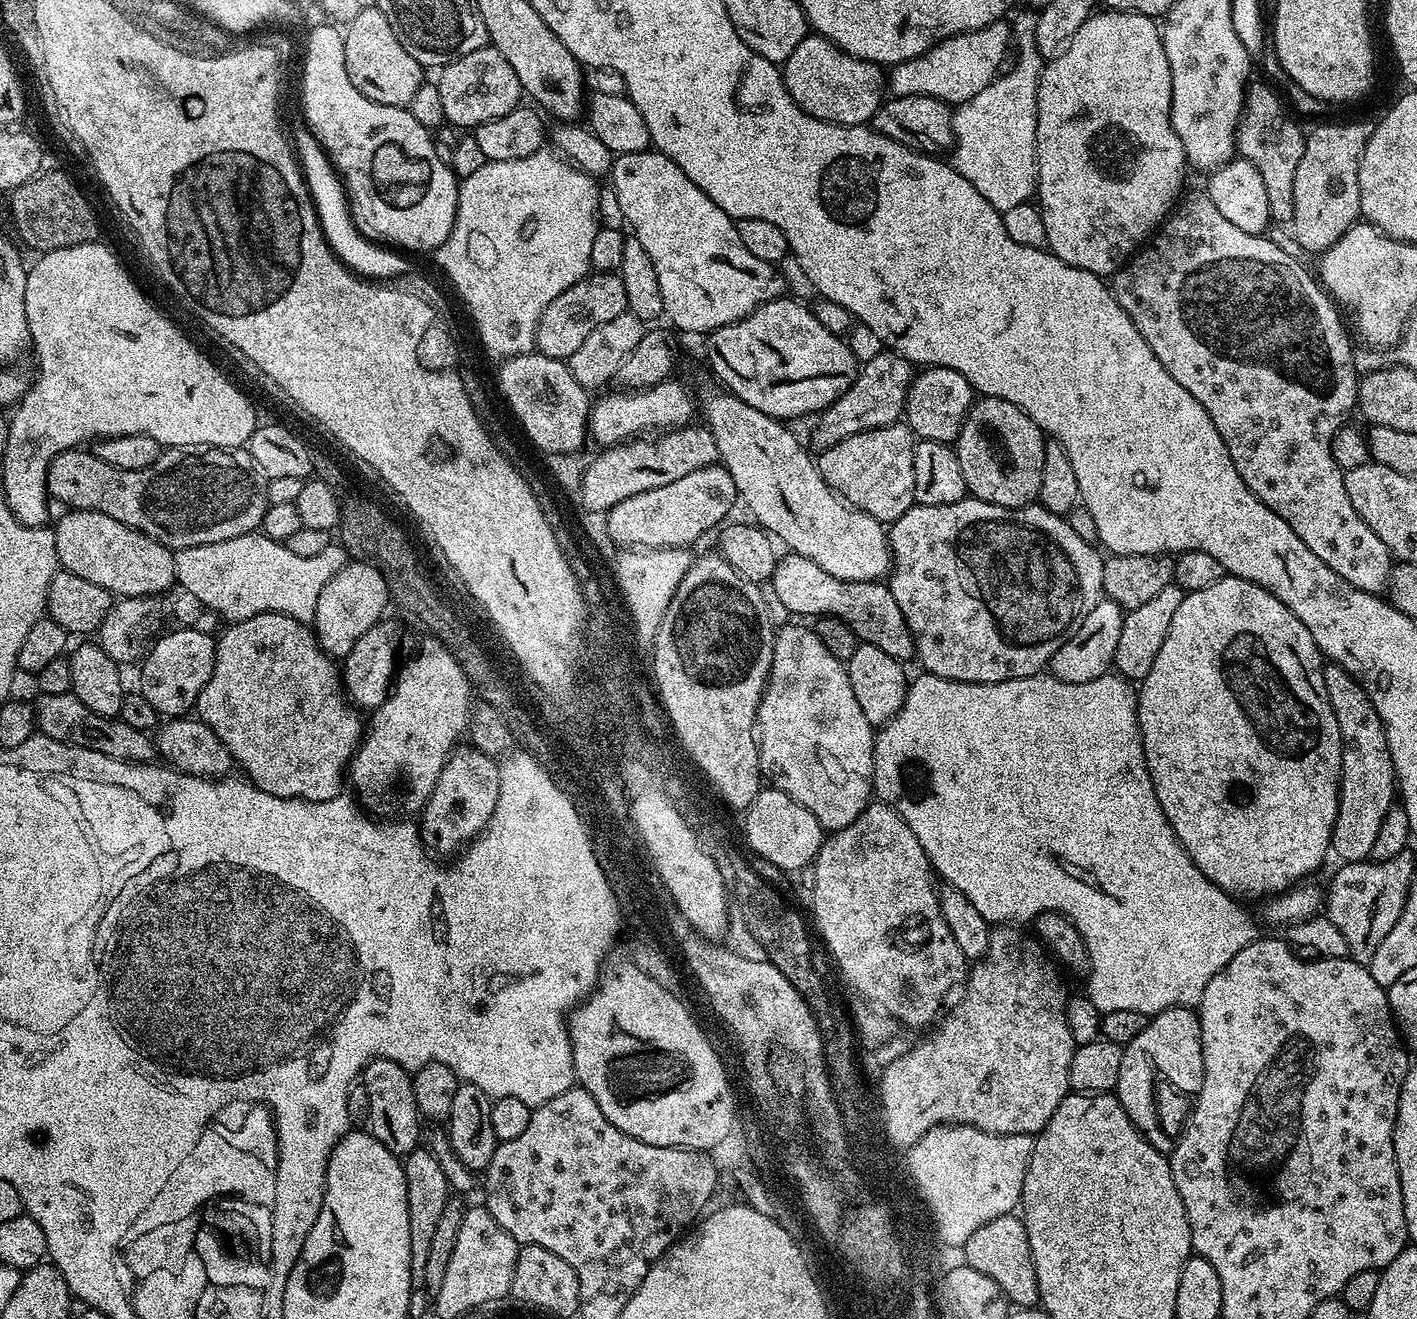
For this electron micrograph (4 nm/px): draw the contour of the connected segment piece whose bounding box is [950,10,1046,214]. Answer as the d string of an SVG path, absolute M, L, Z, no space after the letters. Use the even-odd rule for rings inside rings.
M1024 10L1016 21L1011 21L1010 36L1019 49L1016 65L1010 74L997 76L986 90L978 90L974 98L959 105L952 113L956 139L951 163L958 174L962 174L962 178L966 178L966 182L970 182L974 190L1002 214L1014 206L1029 203L1037 195L1038 86L1046 63L1036 49L1037 30L1035 11Z

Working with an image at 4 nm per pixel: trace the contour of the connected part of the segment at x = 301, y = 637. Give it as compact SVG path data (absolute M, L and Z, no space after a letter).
M267 612L258 614L254 618L238 620L227 625L228 628L216 640L216 661L214 662L214 674L210 674L210 682L202 690L194 709L195 715L203 720L214 734L226 746L226 750L232 755L237 765L244 767L243 775L256 787L266 794L274 794L282 798L294 798L295 800L309 800L310 802L326 802L341 795L346 788L346 773L349 771L352 756L360 747L360 741L364 739L366 720L359 711L350 703L342 683L342 672L337 661L320 649L320 642L316 639L315 631L307 623L290 618L284 612Z

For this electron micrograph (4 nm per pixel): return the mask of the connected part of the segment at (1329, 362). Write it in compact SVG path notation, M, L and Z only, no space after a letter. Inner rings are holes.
M1207 194L1187 196L1175 205L1174 211L1160 225L1155 235L1111 277L1112 296L1118 306L1122 306L1126 314L1130 314L1130 322L1138 326L1138 334L1146 338L1146 346L1154 350L1154 358L1162 362L1170 378L1174 378L1174 382L1181 386L1186 386L1186 390L1190 390L1190 394L1194 394L1194 398L1202 402L1202 410L1206 410L1206 414L1210 414L1210 422L1218 426L1218 434L1222 434L1226 450L1230 450L1230 458L1234 458L1234 467L1238 469L1242 482L1246 482L1249 490L1267 508L1274 510L1274 514L1278 514L1278 518L1282 518L1282 522L1286 522L1286 526L1290 526L1290 530L1294 530L1294 534L1298 534L1298 538L1302 538L1302 542L1306 542L1306 546L1310 546L1310 550L1314 550L1314 554L1318 554L1318 558L1322 558L1322 562L1326 562L1326 566L1334 570L1334 574L1346 578L1350 586L1363 592L1383 593L1392 579L1394 557L1386 542L1382 542L1382 538L1378 538L1378 534L1374 534L1374 530L1370 530L1370 526L1362 522L1358 510L1354 510L1350 494L1346 494L1345 469L1338 466L1332 453L1332 439L1338 429L1345 427L1347 420L1344 419L1354 412L1358 404L1356 360L1352 357L1352 344L1348 341L1349 329L1346 324L1344 329L1344 324L1340 321L1341 309L1324 291L1317 277L1313 273L1311 276L1282 245L1267 240L1267 235L1255 236L1246 234L1246 230L1238 230L1238 226L1232 225L1218 211L1218 206L1210 202Z

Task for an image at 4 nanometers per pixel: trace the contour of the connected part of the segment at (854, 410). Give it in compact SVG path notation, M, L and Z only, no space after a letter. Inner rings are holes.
M883 350L876 358L866 361L857 371L856 381L833 404L815 417L816 429L812 432L811 447L823 450L846 442L854 434L878 430L897 423L904 416L904 403L914 379L914 365L897 352Z

